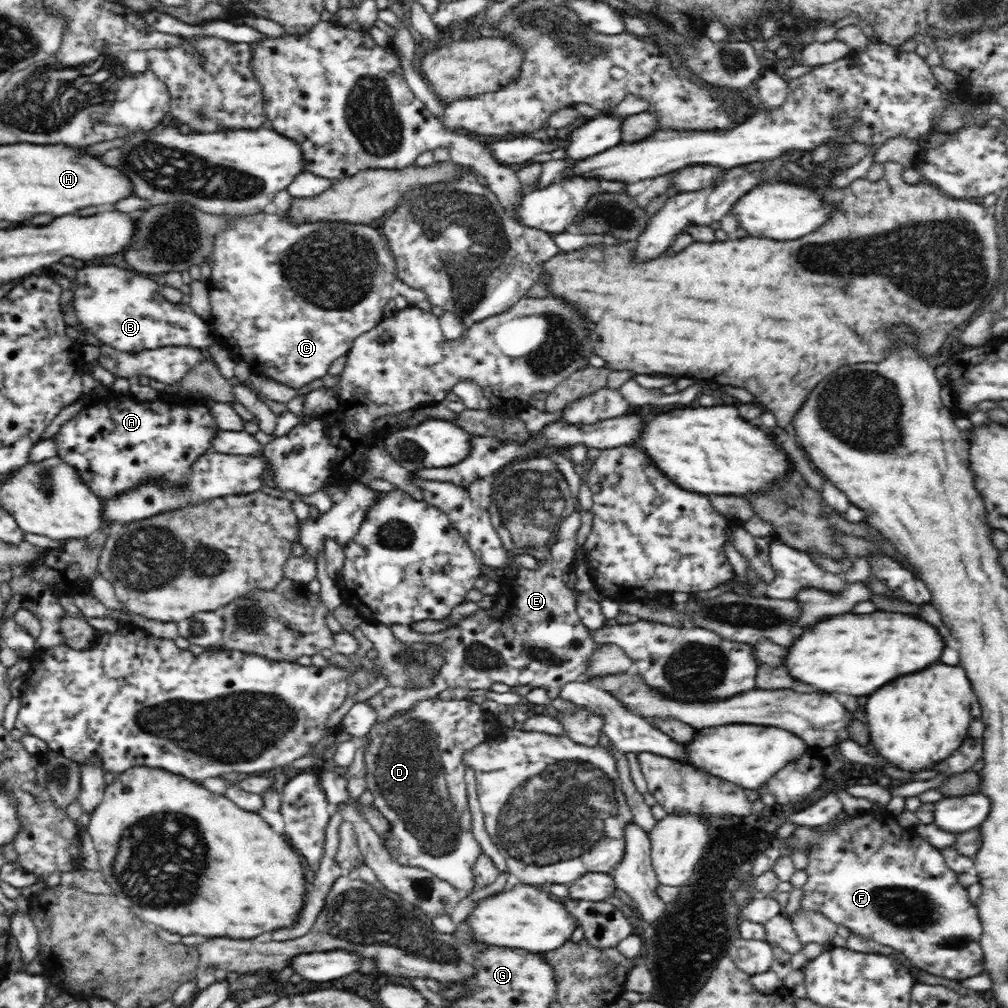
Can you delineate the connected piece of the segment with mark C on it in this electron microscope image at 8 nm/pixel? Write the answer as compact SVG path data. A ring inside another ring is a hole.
M259 212L255 215L232 218L228 221L226 230L214 240L214 245L210 260L212 271L208 280L212 309L210 328L215 333L218 343L231 353L236 362L244 361L252 373L268 377L290 388L299 389L314 380L323 380L331 364L340 356L346 355L352 348L356 337L380 324L380 321L385 318L383 308L395 295L393 283L397 280L396 263L392 258L391 250L387 248L387 241L383 239L377 226L355 225L340 221L296 224L289 222L288 218L281 218L278 213Z

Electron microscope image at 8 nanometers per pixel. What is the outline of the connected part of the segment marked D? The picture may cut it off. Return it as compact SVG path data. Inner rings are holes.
M428 699L417 701L413 707L414 710L408 711L408 714L397 713L389 721L378 721L370 728L370 745L365 755L367 789L373 794L372 805L389 823L389 832L382 839L393 859L402 866L428 870L467 897L477 888L473 866L482 850L472 834L463 754L474 746L479 748L482 742L496 736L498 730L502 730L502 724L496 720L495 713L482 712L478 706L466 700L442 702Z

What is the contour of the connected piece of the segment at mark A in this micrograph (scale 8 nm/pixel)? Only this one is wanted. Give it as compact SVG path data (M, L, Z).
M104 394L67 420L52 437L56 455L88 480L88 488L98 499L116 498L138 488L146 478L154 478L164 486L184 486L189 480L190 465L209 450L214 451L213 440L218 431L216 419L208 407L200 404L163 403L160 397L151 401L134 398L132 394Z

